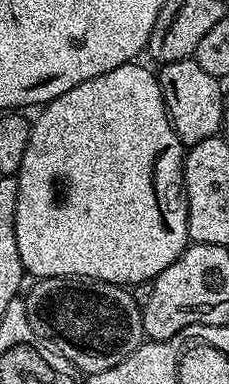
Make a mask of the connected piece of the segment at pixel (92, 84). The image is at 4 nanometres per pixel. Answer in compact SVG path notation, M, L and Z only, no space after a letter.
M139 62L122 64L73 90L65 90L48 104L42 105L39 117L34 117L29 146L25 146L25 159L18 170L17 194L17 251L21 253L24 273L32 277L73 276L89 280L104 280L107 284L130 286L146 284L159 277L161 270L169 266L183 253L189 243L187 235L187 194L183 191L183 158L185 146L177 138L161 94L158 75L142 68Z

